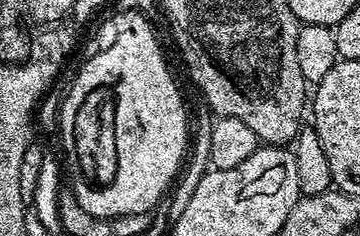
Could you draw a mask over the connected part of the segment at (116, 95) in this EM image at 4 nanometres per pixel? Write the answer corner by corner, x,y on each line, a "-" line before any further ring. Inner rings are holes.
145,18
131,19
134,20
122,32
114,35
111,44
99,49
79,69
61,104
60,134
62,147
66,150
66,163
70,166
69,182
74,188
74,196
85,211
105,219
153,212
162,194
164,199
171,190
188,155
186,107
174,84
174,75
162,56
158,35
146,24
149,22

